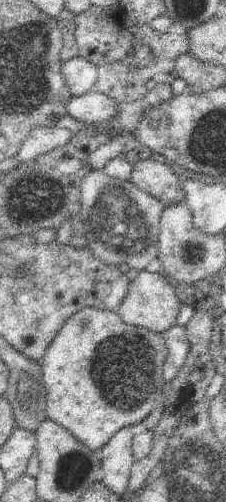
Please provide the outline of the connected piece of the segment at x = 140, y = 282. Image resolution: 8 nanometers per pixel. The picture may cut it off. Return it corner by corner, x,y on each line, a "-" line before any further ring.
140,270
134,281
131,281
126,298
122,301
118,314
122,317
124,324
144,327
157,333
165,334
172,327
175,327
176,319
181,309
181,303
176,296
175,287
162,272
148,273

